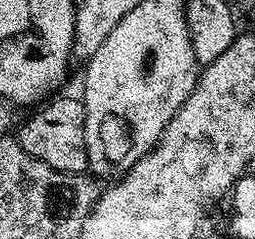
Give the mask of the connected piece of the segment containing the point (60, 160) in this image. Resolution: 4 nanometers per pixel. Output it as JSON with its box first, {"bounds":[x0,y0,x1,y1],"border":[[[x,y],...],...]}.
{"bounds":[16,97,89,174],"border":[[[80,97],[56,98],[49,100],[54,102],[46,101],[37,108],[42,110],[34,109],[34,114],[22,126],[20,123],[16,127],[16,140],[23,152],[35,156],[35,160],[43,160],[43,164],[53,170],[68,174],[85,174],[89,170],[85,148],[85,103]]]}

